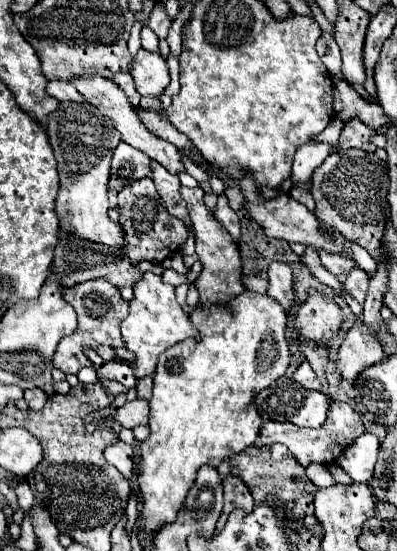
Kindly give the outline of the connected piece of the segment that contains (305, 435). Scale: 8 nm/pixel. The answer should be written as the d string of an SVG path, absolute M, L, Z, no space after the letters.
M332 402L330 410L328 410L328 420L322 428L312 430L312 428L298 428L290 422L266 422L260 432L260 444L262 446L284 444L302 466L308 466L310 462L332 464L338 458L338 454L342 454L342 450L346 446L350 446L350 442L354 442L354 438L358 438L362 432L364 432L364 426L362 426L358 412L354 412L350 404Z

